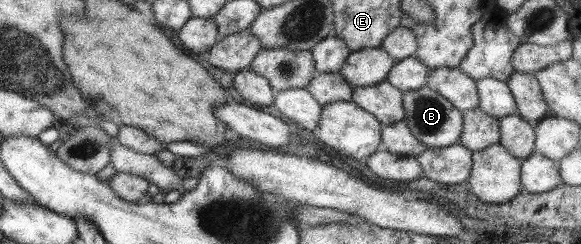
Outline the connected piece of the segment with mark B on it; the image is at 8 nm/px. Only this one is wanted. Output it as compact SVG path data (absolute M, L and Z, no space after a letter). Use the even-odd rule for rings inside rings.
M425 85L414 91L402 92L403 121L414 139L426 148L444 148L459 142L462 131L462 114L449 101Z

